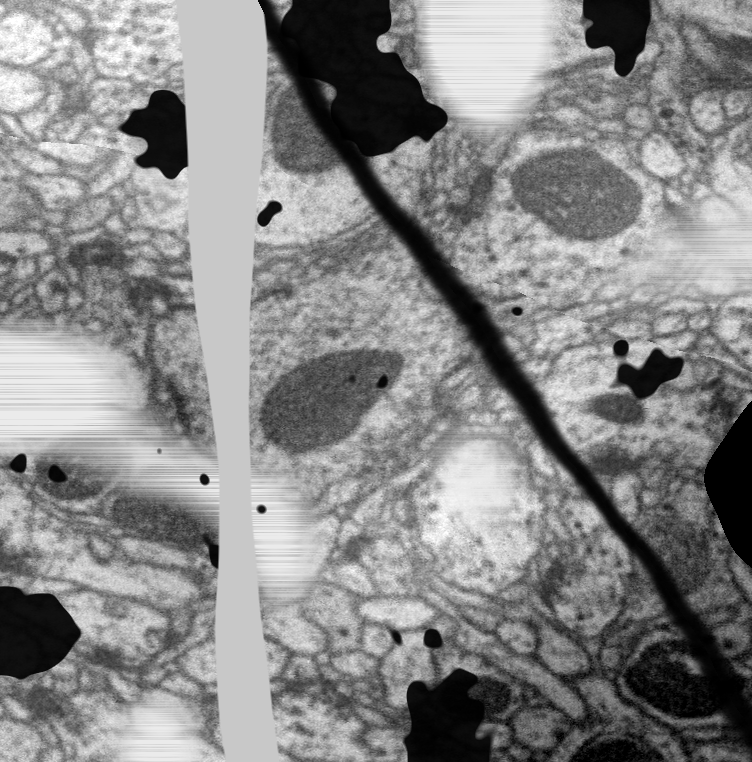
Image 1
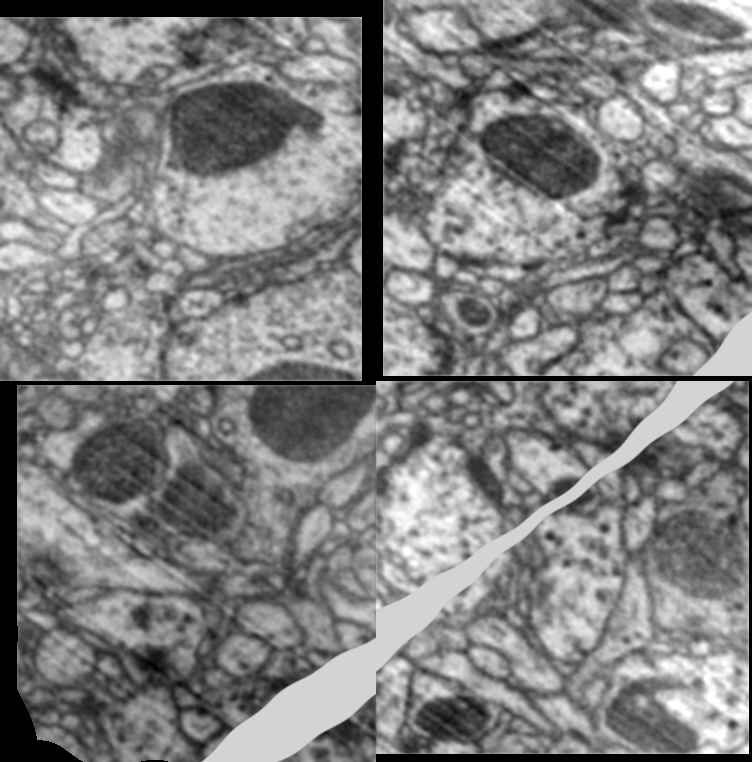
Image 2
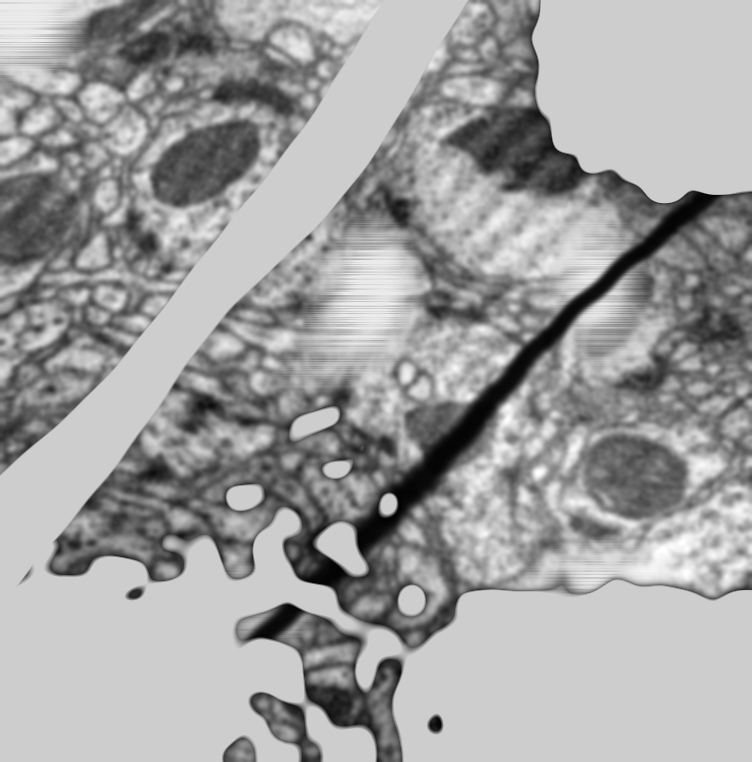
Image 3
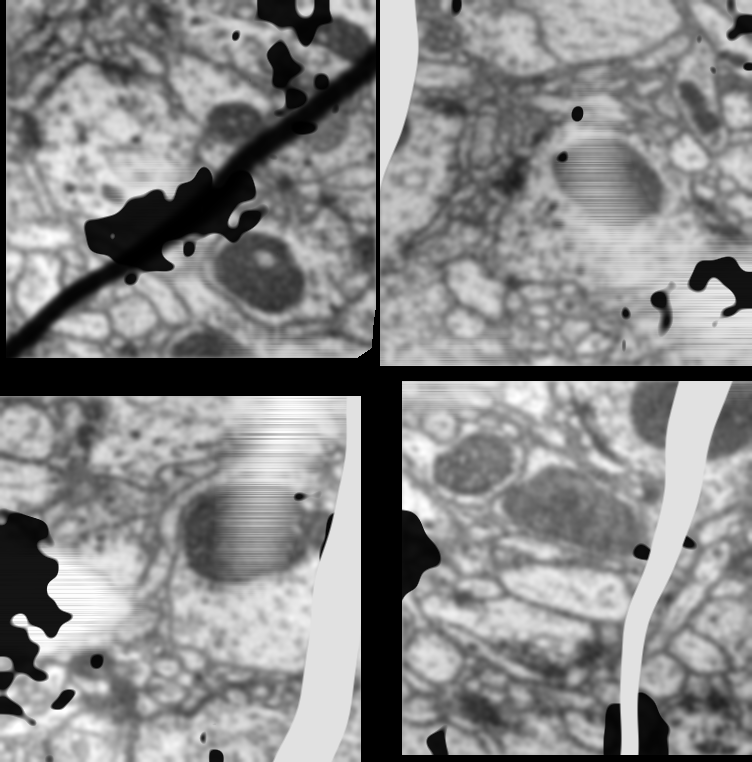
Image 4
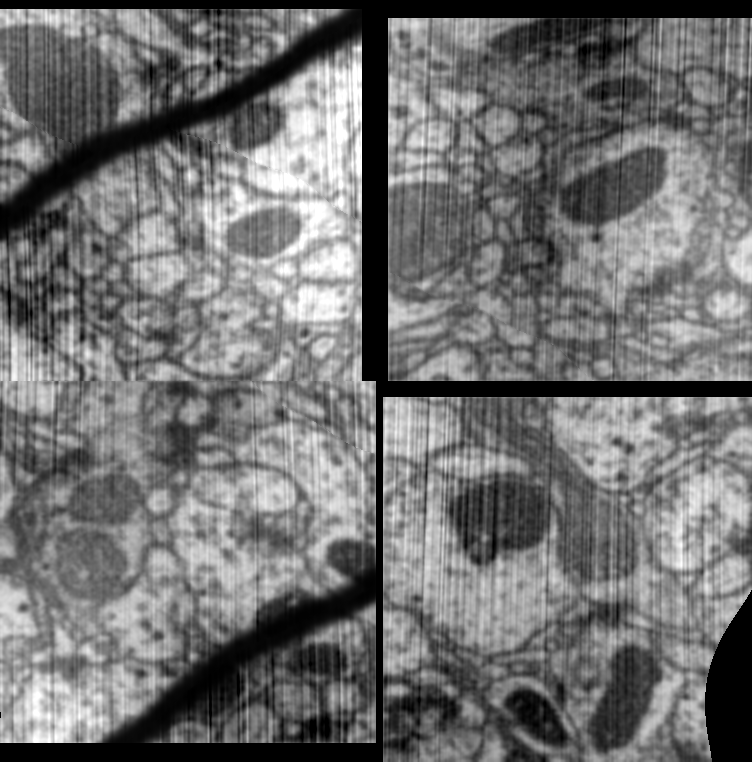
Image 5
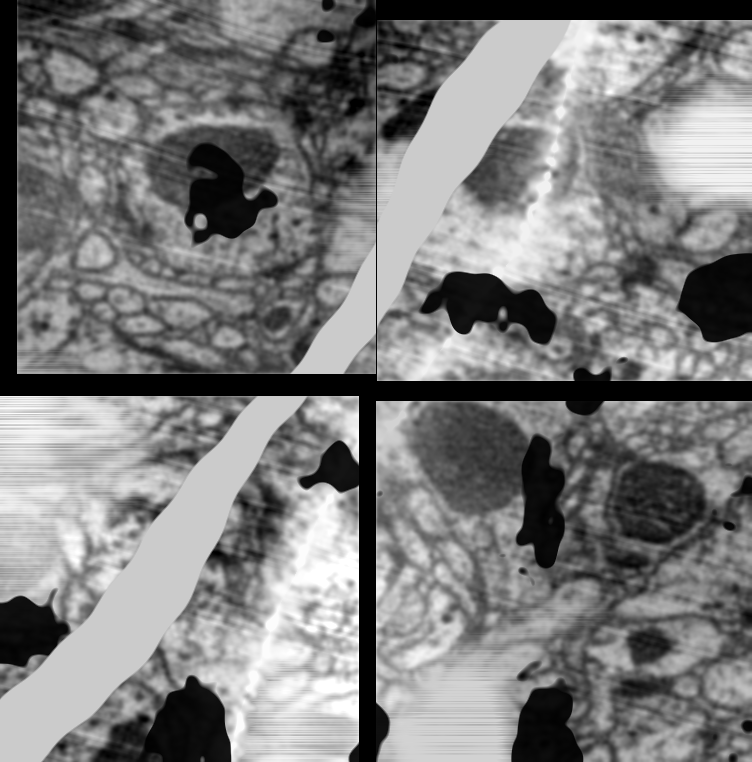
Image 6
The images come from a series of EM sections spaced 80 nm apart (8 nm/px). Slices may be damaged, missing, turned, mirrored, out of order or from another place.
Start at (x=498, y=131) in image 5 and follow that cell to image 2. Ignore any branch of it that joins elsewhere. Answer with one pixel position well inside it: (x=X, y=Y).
(x=660, y=80)

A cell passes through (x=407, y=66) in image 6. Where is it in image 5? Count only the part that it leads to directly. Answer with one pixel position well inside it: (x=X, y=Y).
(x=474, y=461)

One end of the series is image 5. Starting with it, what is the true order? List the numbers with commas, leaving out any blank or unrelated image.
5, 3, 6, 2, 1, 4

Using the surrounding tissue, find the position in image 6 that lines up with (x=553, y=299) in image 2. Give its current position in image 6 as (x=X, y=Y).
(x=198, y=314)

